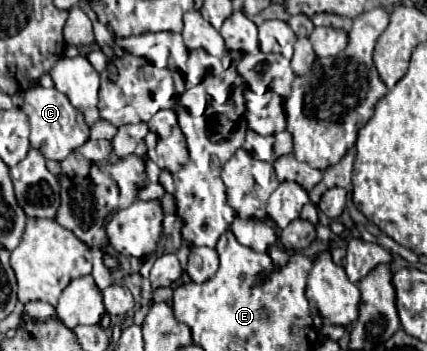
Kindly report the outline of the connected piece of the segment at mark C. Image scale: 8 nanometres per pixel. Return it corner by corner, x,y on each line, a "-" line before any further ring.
31,86
25,92
25,104
23,104
23,112
29,118
29,126
31,126
31,146
37,148
45,158
53,158
53,160
63,160
65,156
69,156
75,148
79,148
83,142
89,140
89,126
83,118
83,114
71,106
69,98
61,92
57,92
55,88
43,88
43,86

